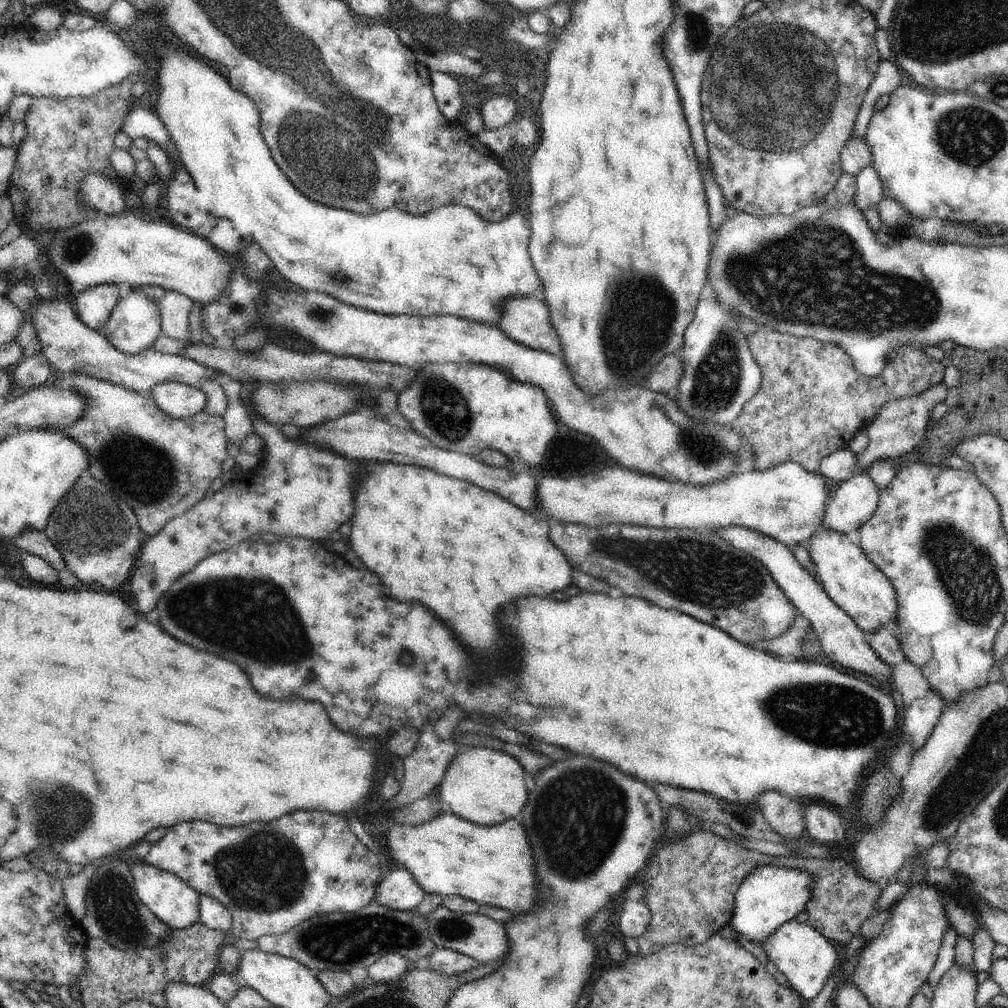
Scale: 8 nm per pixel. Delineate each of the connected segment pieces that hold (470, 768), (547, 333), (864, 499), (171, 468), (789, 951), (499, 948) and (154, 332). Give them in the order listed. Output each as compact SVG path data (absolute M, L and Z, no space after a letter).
M468 748L456 755L438 787L437 797L459 818L485 826L516 818L529 798L524 768L516 758L490 748Z
M536 298L510 300L496 326L519 344L562 356L558 334L550 324L550 314L542 300Z
M866 472L853 475L827 501L822 529L842 535L859 530L874 515L879 490Z
M72 373L76 376L74 379L74 389L78 393L81 393L83 397L87 398L87 408L83 413L82 418L78 420L72 427L67 429L70 437L77 440L77 442L86 450L89 450L91 468L89 469L92 476L96 476L98 480L102 480L102 483L110 488L119 498L122 498L130 508L139 521L140 529L142 533L146 534L147 538L157 536L165 527L168 522L171 522L174 518L181 516L196 507L204 498L208 489L211 488L211 484L222 476L222 464L230 455L230 448L228 447L228 438L225 434L225 421L221 416L210 416L206 411L196 413L191 418L173 418L172 416L166 415L156 404L151 396L140 394L126 389L121 385L114 385L113 383L102 381L87 373Z
M795 918L778 928L771 938L763 943L762 948L768 954L768 961L772 961L778 971L788 979L789 986L799 993L804 1002L809 1002L816 997L825 983L838 970L840 957L832 944L824 939L812 926L800 924Z
M440 905L434 912L425 916L427 918L427 928L429 938L434 942L437 949L451 949L458 953L474 958L480 962L490 962L490 960L502 960L508 952L508 936L503 924L496 922L479 913L459 914L448 911Z
M141 290L132 291L127 298L120 299L112 310L102 332L107 340L121 352L136 355L152 347L161 336L161 314L158 302L150 300Z

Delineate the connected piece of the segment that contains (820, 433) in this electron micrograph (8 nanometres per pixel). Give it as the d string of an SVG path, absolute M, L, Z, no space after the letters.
M760 328L758 332L750 334L745 340L747 341L747 346L751 351L754 361L761 369L761 386L758 392L756 392L756 395L742 408L741 414L737 419L737 426L740 429L740 434L742 434L743 438L747 440L748 444L755 451L755 458L753 461L755 462L756 471L764 471L774 468L774 466L777 466L778 464L793 461L794 463L800 464L807 472L817 473L822 460L830 454L833 454L833 452L836 452L836 450L840 450L840 448L849 448L850 441L854 439L855 435L861 429L870 427L870 424L878 417L882 407L889 404L891 401L919 396L930 388L936 387L939 383L943 382L945 371L947 370L942 362L936 362L936 360L928 358L924 351L914 349L913 347L901 347L900 349L893 351L890 356L888 356L889 362L885 365L882 372L876 374L876 376L869 376L857 372L852 358L833 343L824 343L822 340L818 341L811 337L803 338L793 336L786 332L780 333L767 328Z

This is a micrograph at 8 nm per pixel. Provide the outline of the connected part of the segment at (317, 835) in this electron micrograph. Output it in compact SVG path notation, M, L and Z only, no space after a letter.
M292 812L288 816L282 816L280 820L264 822L264 826L260 822L256 822L256 824L248 824L244 828L218 828L218 826L206 824L206 822L184 822L184 824L168 828L166 836L160 842L151 844L150 852L141 862L153 865L160 870L172 872L185 884L194 888L201 896L210 896L218 900L232 914L233 922L230 932L236 938L247 939L248 941L258 941L265 935L285 934L313 917L321 917L336 912L354 913L360 911L363 907L369 906L375 898L375 887L382 880L378 856L358 840L344 816L332 816L328 812Z

